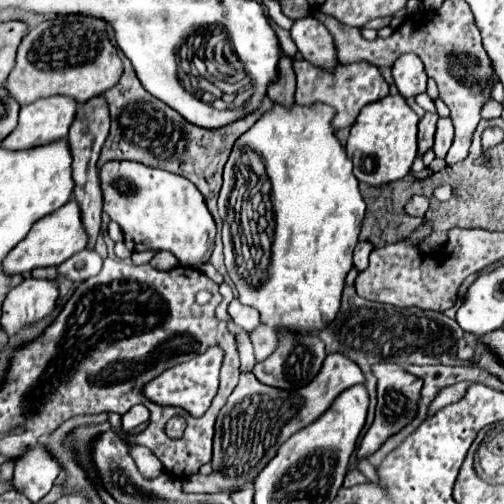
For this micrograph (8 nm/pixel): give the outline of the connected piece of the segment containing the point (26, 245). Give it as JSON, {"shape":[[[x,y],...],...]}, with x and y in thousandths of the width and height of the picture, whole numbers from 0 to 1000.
{"shape":[[[137,397],[125,413],[101,421],[101,429],[85,429],[85,437],[73,437],[58,460],[18,504],[14,516],[6,516],[6,540],[14,548],[62,540],[69,532],[93,532],[93,528],[117,528],[145,504],[161,500],[173,484],[173,464],[161,444],[161,421],[149,397]]]}

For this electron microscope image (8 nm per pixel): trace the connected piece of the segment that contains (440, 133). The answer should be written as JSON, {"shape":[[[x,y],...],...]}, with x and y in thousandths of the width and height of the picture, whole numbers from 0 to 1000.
{"shape":[[[871,234],[867,242],[867,262],[863,262],[863,310],[883,313],[887,298],[895,294],[899,282],[899,242],[891,234]]]}

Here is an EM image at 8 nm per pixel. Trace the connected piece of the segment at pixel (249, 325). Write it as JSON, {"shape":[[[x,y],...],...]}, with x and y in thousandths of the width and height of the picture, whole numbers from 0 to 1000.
{"shape":[[[466,591],[466,595],[454,599],[454,623],[490,659],[498,659],[514,643],[514,619],[506,611],[498,611],[498,607],[478,603],[474,591]]]}

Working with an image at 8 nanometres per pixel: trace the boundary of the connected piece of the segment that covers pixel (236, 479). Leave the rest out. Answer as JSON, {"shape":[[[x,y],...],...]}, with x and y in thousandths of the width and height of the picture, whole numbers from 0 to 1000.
{"shape":[[[653,702],[637,738],[617,762],[589,774],[558,774],[514,758],[498,738],[478,742],[474,762],[454,786],[450,802],[435,813],[423,869],[423,937],[415,944],[375,944],[363,952],[371,976],[454,976],[498,960],[510,940],[550,901],[550,889],[597,849],[625,837],[653,813],[661,794],[692,766],[720,758],[712,726],[673,702]]]}

